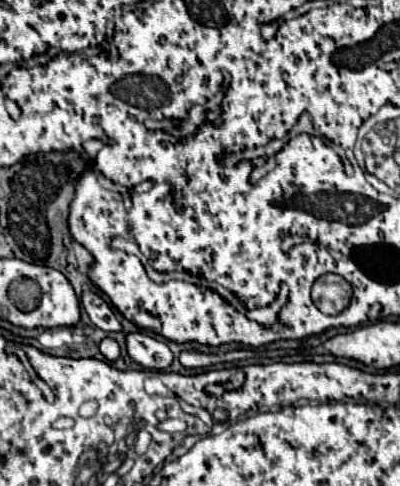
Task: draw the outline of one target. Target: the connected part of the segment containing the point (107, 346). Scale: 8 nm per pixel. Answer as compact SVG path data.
M104 338L104 340L100 342L100 352L102 352L102 356L104 356L108 362L114 362L120 356L120 346L116 340Z

